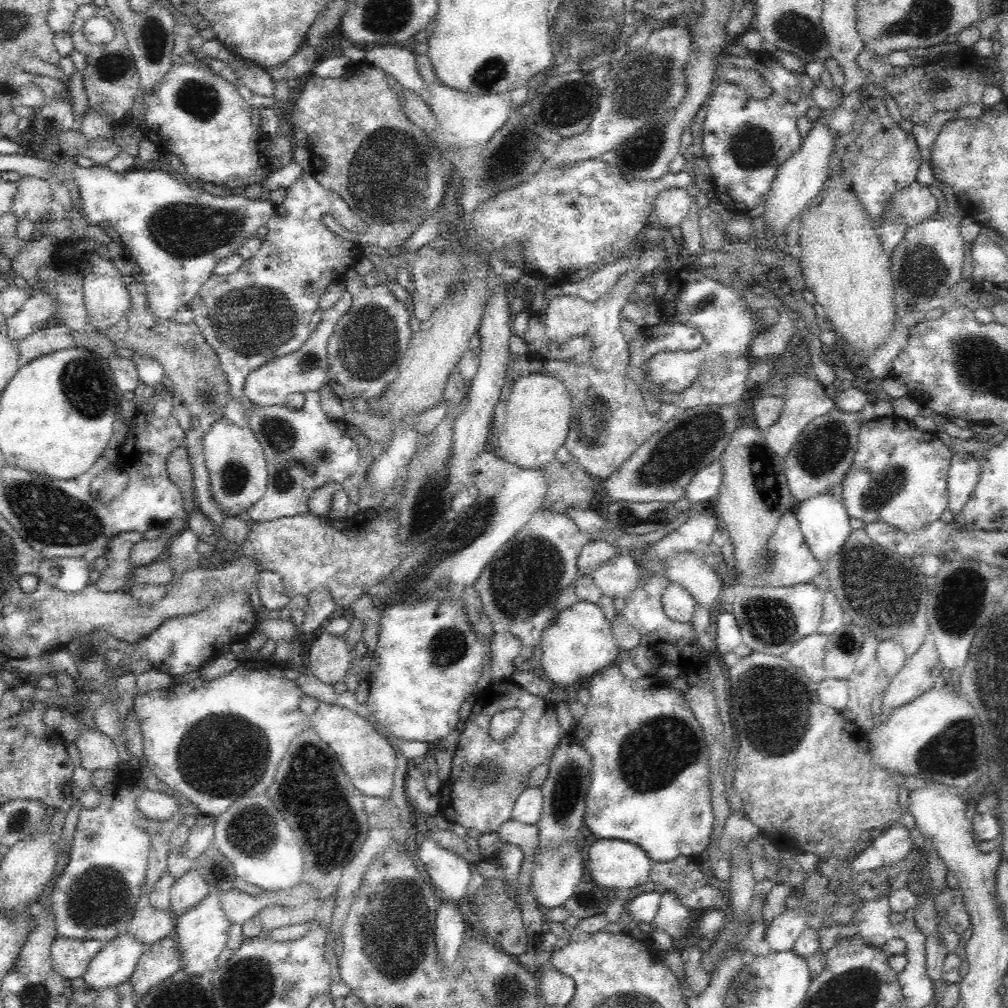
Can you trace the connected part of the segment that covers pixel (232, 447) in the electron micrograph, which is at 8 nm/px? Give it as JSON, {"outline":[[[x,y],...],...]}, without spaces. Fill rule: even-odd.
{"outline":[[[222,418],[204,436],[202,452],[210,477],[210,491],[220,511],[228,517],[246,514],[264,496],[269,477],[264,450],[251,428],[240,427]]]}

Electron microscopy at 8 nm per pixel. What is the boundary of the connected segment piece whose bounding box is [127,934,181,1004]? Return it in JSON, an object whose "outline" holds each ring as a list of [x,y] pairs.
{"outline":[[[172,934],[166,936],[162,940],[151,945],[143,945],[142,956],[136,964],[134,972],[127,982],[132,986],[136,1004],[144,1000],[144,996],[148,993],[150,988],[158,986],[160,982],[164,982],[166,978],[172,976],[176,971],[180,970],[181,954],[176,950],[176,937]]]}

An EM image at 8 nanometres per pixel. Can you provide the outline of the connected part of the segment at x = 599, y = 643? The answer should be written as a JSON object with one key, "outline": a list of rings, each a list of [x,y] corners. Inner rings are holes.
{"outline":[[[580,600],[555,615],[555,619],[543,630],[539,646],[543,650],[540,665],[548,682],[565,689],[578,678],[587,681],[593,674],[614,665],[620,652],[613,639],[611,621],[605,617],[598,603]]]}

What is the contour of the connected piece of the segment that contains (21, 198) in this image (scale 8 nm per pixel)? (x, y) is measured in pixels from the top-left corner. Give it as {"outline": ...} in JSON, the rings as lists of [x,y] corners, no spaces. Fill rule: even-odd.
{"outline":[[[24,176],[17,184],[11,211],[20,221],[28,218],[40,225],[52,202],[52,187],[46,180],[34,176]]]}

